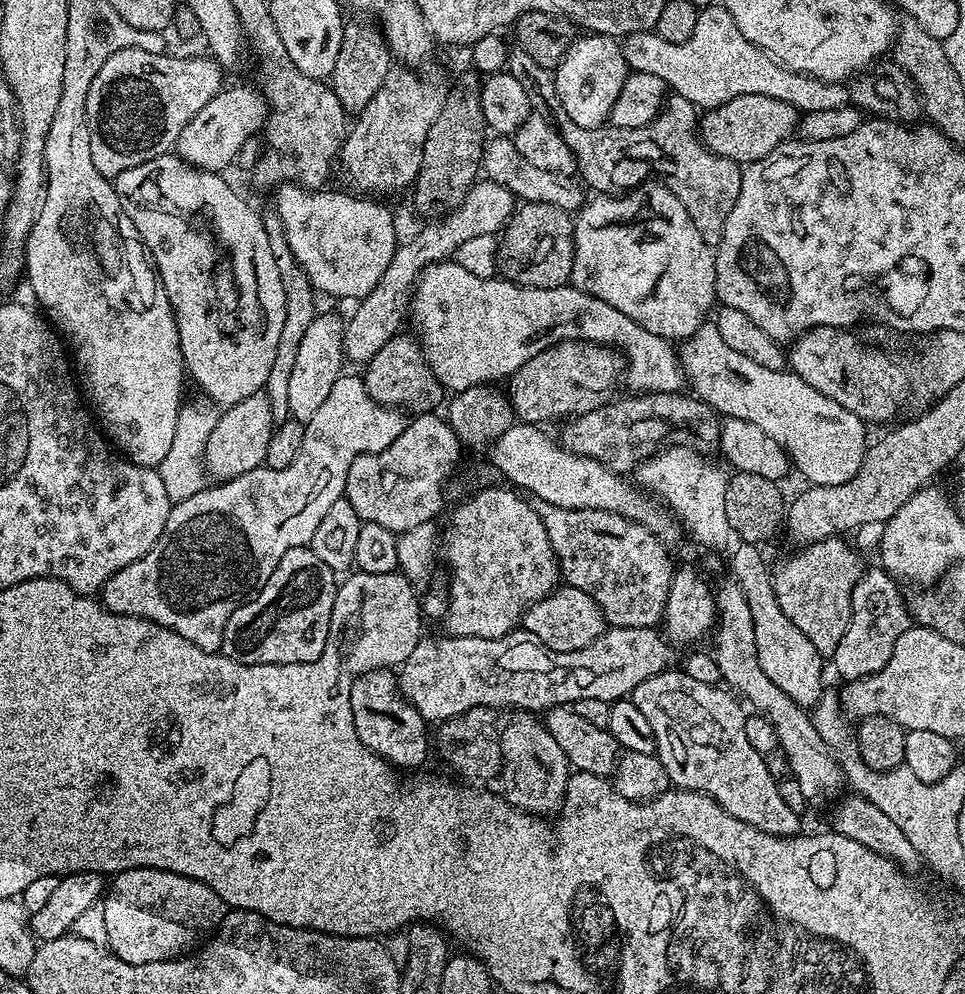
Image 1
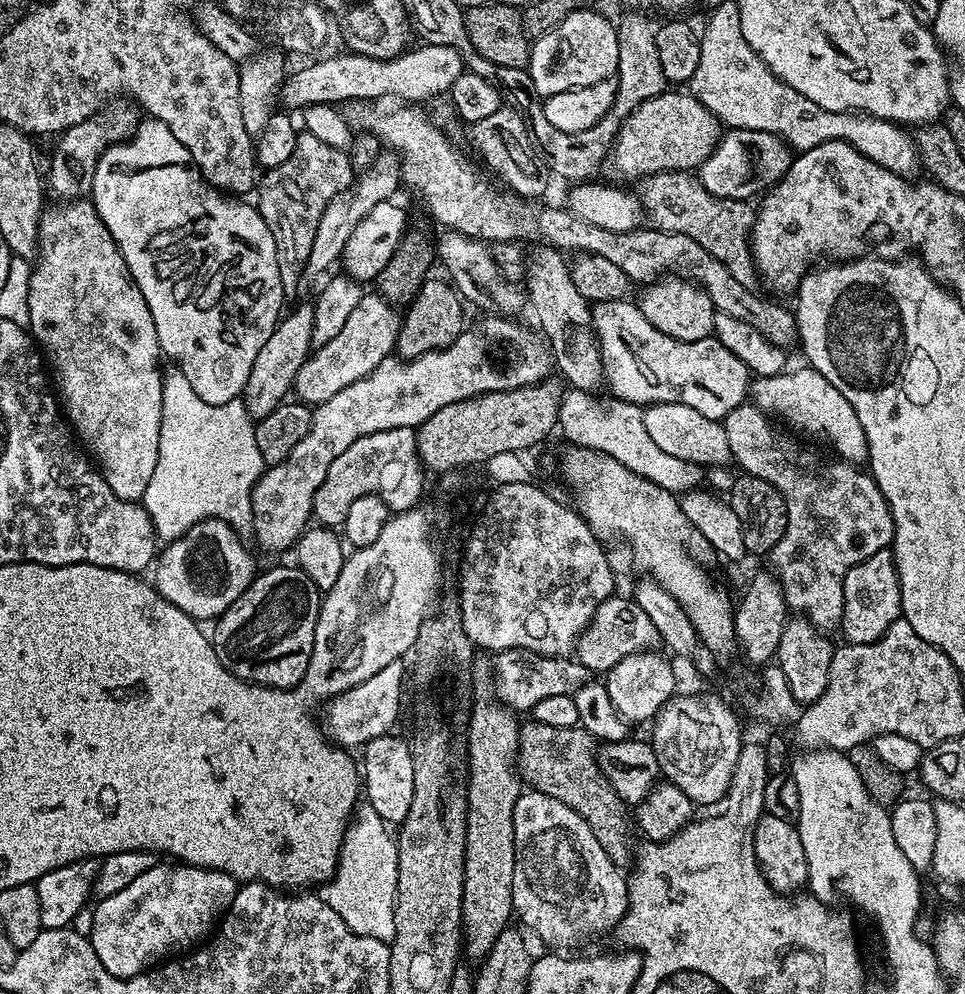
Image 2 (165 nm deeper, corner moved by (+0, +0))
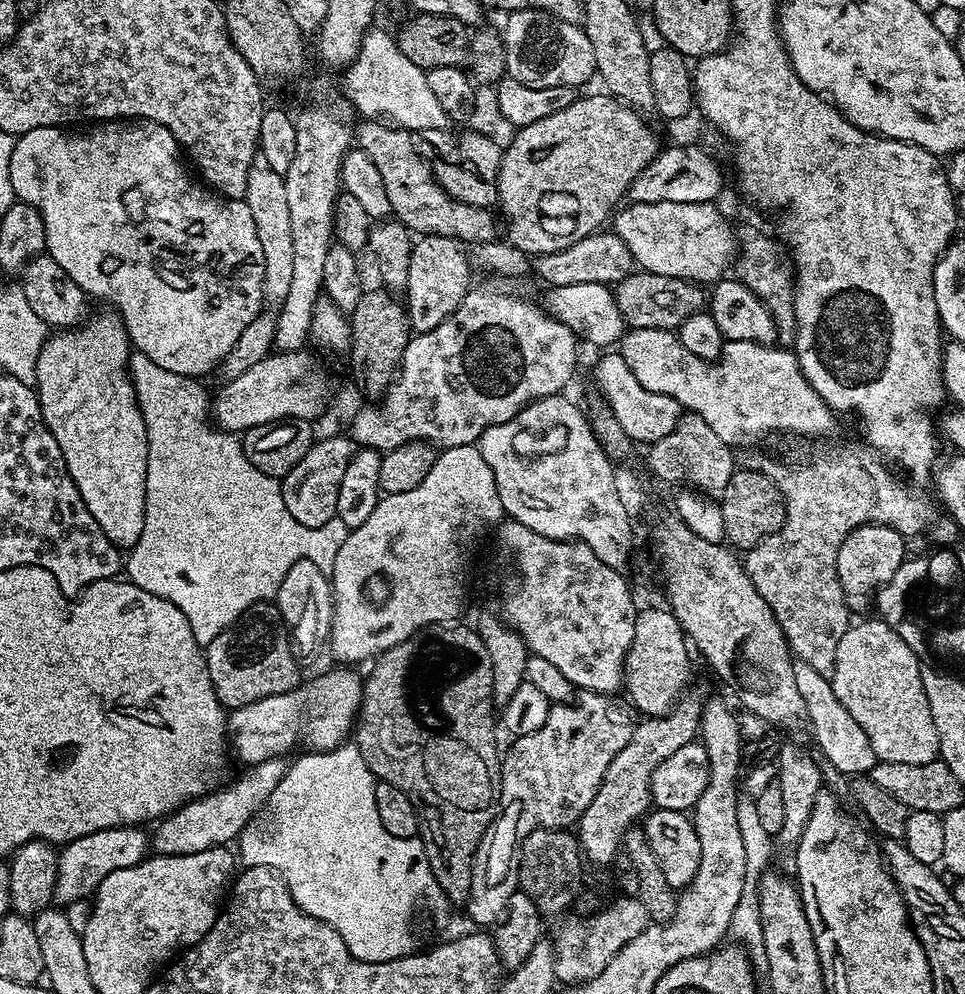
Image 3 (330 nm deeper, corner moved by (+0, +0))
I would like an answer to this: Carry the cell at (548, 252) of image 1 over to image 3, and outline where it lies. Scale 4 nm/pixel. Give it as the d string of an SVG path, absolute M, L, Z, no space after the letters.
M634 270L626 278L619 280L614 286L614 293L618 310L628 328L653 328L667 332L679 330L686 318L705 309L708 300L707 293L701 285L682 278L670 278L666 274L654 274L643 270Z

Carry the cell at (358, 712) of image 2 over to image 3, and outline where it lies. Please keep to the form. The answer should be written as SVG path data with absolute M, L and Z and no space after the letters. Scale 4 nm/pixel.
M344 666L337 669L337 672L324 672L308 685L292 688L286 694L274 694L231 709L226 716L228 740L241 765L251 766L283 757L283 752L290 751L295 744L305 744L305 749L313 752L328 752L345 743L358 719L364 680L356 670Z

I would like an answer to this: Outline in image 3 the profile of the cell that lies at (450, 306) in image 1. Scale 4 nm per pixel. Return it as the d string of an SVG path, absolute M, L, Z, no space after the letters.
M628 328L618 341L618 352L634 372L638 382L646 390L656 394L670 395L680 403L681 409L700 415L707 425L731 446L748 444L767 432L793 432L796 438L824 438L832 428L834 413L828 403L812 389L796 361L795 351L788 352L781 346L738 342L729 340L720 351L718 362L709 362L690 354L675 331L654 330L653 328Z

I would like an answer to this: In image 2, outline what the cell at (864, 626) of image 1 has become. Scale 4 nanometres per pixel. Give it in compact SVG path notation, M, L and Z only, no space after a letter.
M885 550L858 562L844 579L844 616L840 619L839 631L850 644L874 642L900 615L900 583L896 562L891 551Z

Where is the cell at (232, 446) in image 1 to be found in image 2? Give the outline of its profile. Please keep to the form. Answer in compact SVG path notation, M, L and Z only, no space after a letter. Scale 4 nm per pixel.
M308 302L300 304L292 313L290 312L276 325L274 334L270 334L270 338L266 338L266 346L262 346L258 358L254 358L250 378L244 387L242 399L253 421L266 418L266 414L270 414L270 410L285 403L287 396L284 395L287 392L289 395L293 389L296 374L308 360L310 349L313 347L314 310L312 304Z

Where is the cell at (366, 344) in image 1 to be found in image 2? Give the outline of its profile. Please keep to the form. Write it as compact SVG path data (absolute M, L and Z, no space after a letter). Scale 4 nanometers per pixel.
M366 294L358 302L358 306L346 318L342 330L330 338L330 342L319 345L309 355L306 363L300 367L294 383L294 396L297 401L309 406L326 402L326 398L334 398L338 390L346 390L350 382L358 382L358 378L366 378L378 362L393 355L396 339L400 333L401 313L379 294Z

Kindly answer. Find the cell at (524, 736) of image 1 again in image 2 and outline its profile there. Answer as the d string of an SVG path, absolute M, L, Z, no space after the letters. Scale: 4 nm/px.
M535 790L521 791L518 802L514 806L514 886L512 887L512 906L515 915L520 916L520 920L525 924L525 929L533 928L536 936L544 944L549 944L552 950L568 950L564 948L576 948L583 940L588 940L591 936L600 936L603 932L611 933L619 924L620 919L628 912L628 882L625 873L612 861L606 854L606 850L602 850L602 846L598 842L598 838L594 838L594 830L590 830L590 826L580 815L577 814L570 806L566 806L566 802L558 802L558 798L547 796L544 792Z

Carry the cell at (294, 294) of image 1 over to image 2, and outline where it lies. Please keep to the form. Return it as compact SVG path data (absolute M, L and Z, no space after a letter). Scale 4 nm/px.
M307 130L296 138L294 154L282 162L282 166L269 168L258 184L258 207L270 234L274 234L274 246L278 254L278 274L282 278L285 293L299 286L304 276L304 263L310 258L310 246L314 246L314 234L326 206L338 194L352 187L354 169L347 151L328 146Z

